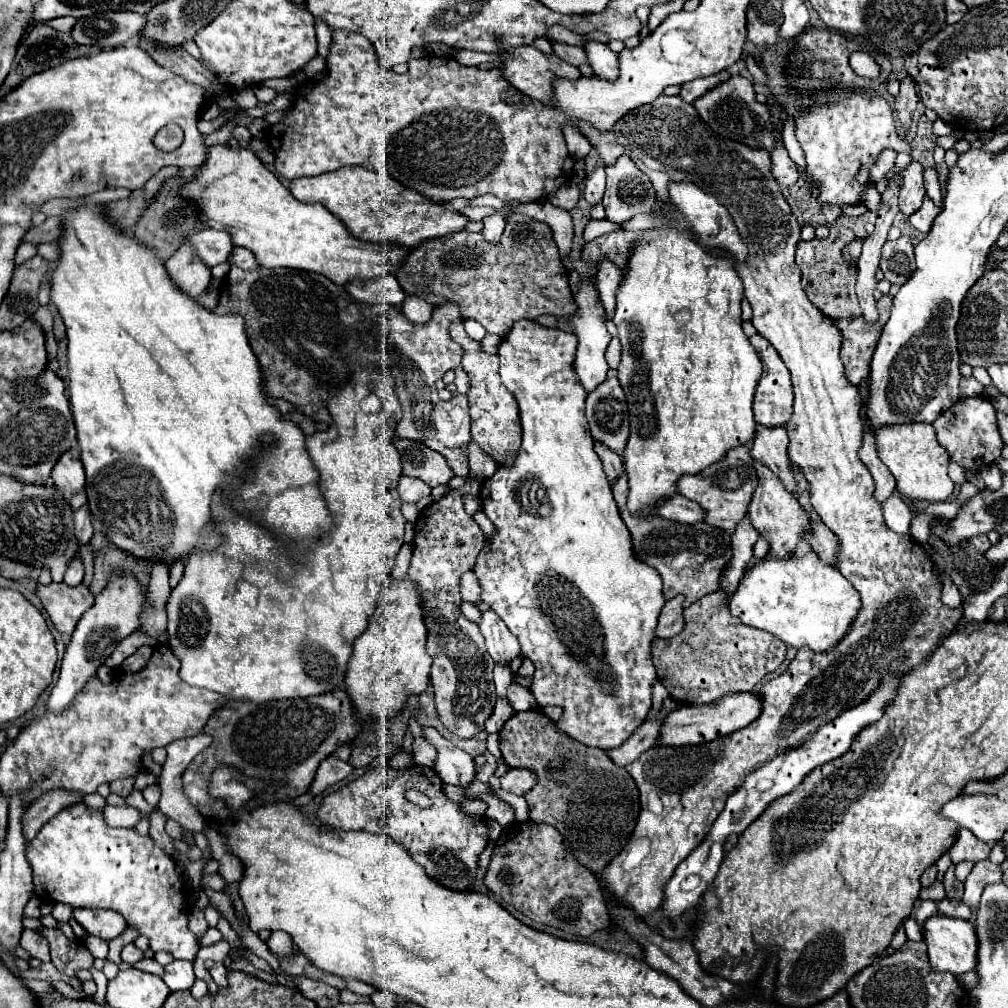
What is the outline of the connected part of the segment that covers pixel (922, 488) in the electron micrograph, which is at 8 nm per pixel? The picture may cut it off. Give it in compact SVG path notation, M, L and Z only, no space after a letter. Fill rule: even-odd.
M918 422L918 424L894 424L894 426L882 426L876 432L880 458L896 478L898 490L910 498L910 500L946 500L954 484L948 478L948 458L946 450L940 448L932 424Z

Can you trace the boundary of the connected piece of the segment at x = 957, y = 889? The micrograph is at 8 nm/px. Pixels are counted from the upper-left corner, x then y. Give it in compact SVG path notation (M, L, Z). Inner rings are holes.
M954 864L946 870L946 874L944 874L944 888L946 888L946 896L948 896L948 898L956 898L956 900L960 900L960 898L962 898L962 886L964 886L964 884L956 880L954 871Z

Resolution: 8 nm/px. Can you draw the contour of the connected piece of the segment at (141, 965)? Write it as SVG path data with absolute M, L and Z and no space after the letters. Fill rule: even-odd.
M142 958L140 962L136 962L136 964L134 964L134 968L144 970L144 972L150 972L150 974L156 974L156 976L162 976L162 974L164 974L164 968L162 968L154 958L152 958L152 960Z

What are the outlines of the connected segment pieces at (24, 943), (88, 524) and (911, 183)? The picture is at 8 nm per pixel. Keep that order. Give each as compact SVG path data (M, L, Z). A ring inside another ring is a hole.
M24 930L22 932L22 940L20 940L20 946L32 956L32 958L38 958L42 962L50 962L50 950L48 950L48 942L46 938L38 932L38 930Z
M88 506L80 508L74 514L74 536L80 546L86 546L88 540L92 538L92 516L90 516Z
M912 160L910 166L898 172L900 182L900 194L898 194L898 206L904 216L910 216L922 206L922 198L926 196L926 188L922 182L922 164Z

